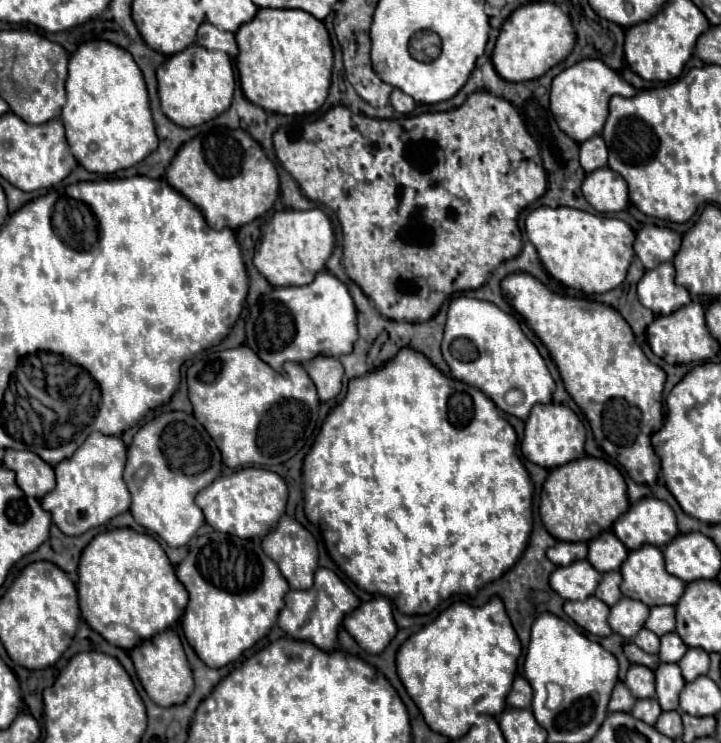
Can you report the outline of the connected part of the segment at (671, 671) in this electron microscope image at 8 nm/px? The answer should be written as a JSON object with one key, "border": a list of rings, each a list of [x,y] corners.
{"border":[[[658,663],[654,669],[656,675],[656,699],[664,711],[678,709],[678,695],[684,687],[680,667],[676,663]]]}

